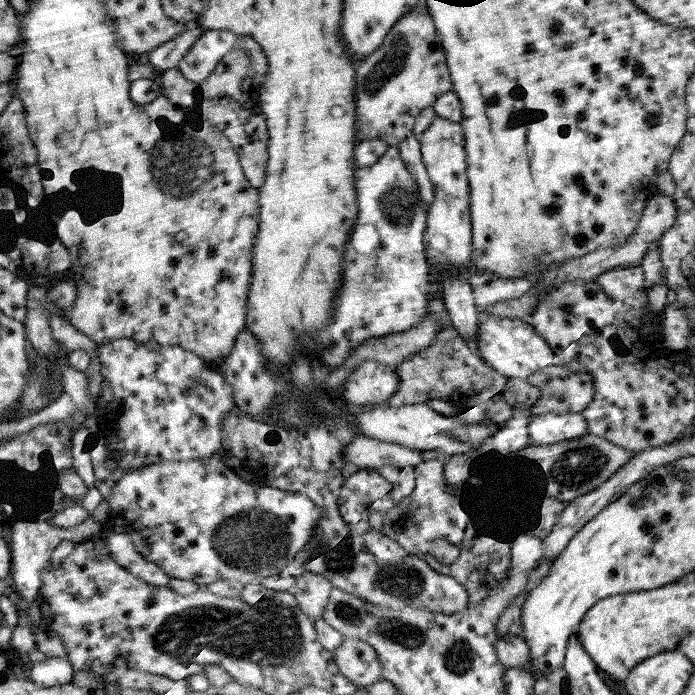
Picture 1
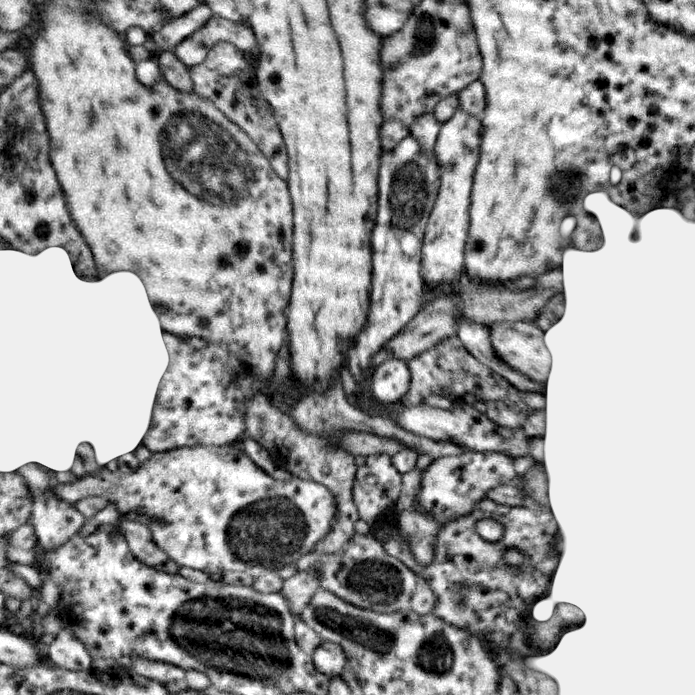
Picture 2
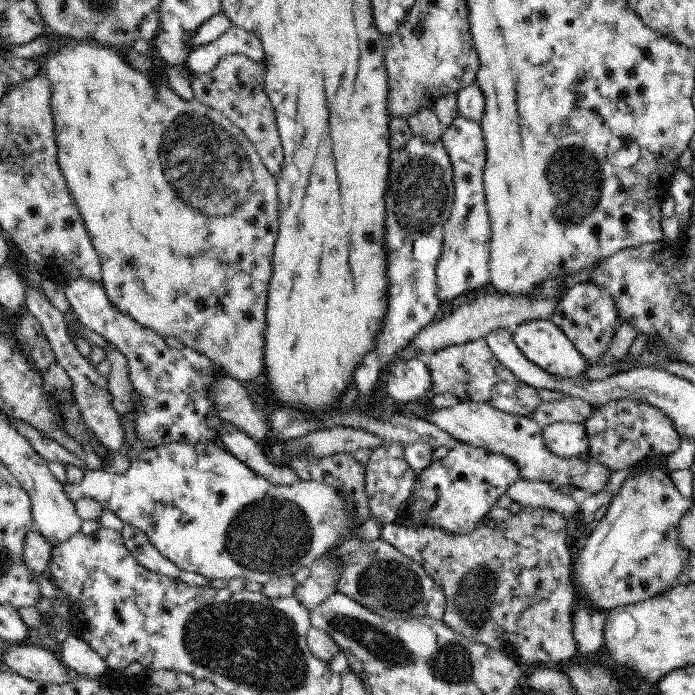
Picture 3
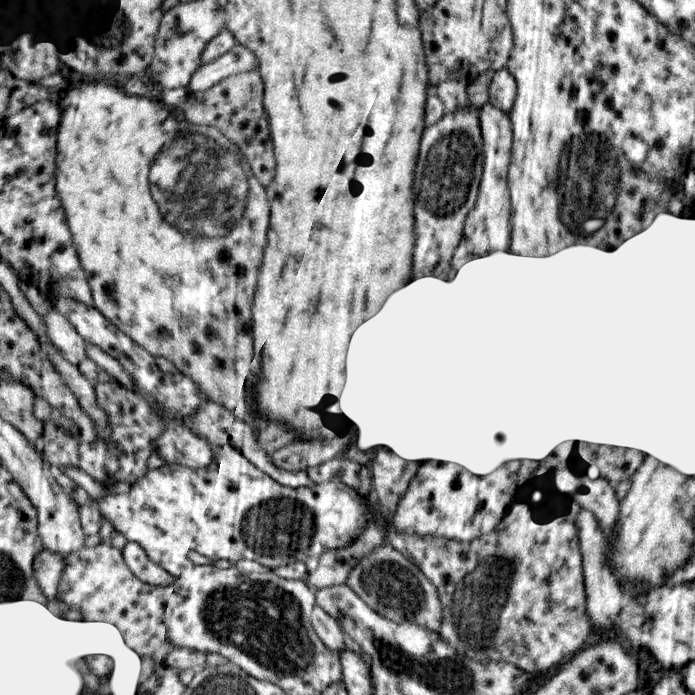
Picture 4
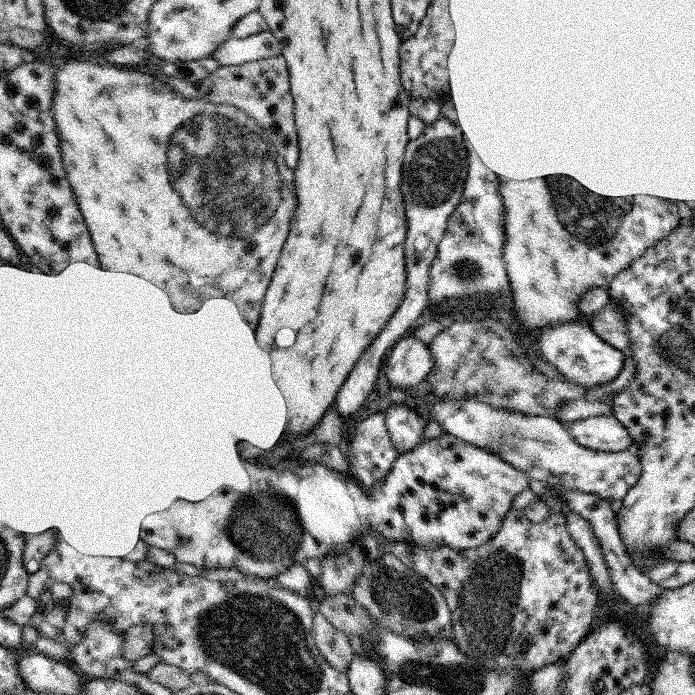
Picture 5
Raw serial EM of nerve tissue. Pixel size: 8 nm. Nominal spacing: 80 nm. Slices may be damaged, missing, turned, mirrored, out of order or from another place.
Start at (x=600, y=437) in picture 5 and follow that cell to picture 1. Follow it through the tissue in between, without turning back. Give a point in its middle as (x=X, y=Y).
(x=549, y=429)

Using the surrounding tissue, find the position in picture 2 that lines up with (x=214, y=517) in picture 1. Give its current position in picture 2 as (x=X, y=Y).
(x=230, y=506)

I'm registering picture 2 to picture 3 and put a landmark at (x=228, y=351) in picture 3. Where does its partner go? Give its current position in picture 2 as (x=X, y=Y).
(x=252, y=352)

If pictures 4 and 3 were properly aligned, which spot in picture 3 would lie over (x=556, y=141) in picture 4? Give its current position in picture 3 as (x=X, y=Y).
(x=540, y=149)

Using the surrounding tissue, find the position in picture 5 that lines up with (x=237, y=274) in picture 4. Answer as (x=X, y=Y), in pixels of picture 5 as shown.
(x=260, y=261)

